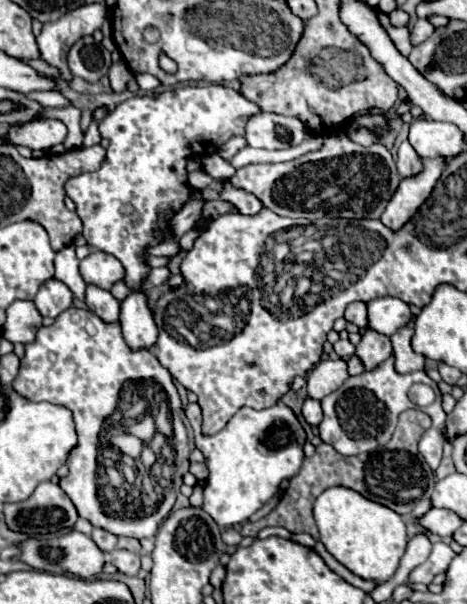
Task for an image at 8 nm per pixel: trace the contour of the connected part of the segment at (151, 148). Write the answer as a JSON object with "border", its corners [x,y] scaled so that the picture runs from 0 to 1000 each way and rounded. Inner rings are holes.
{"border":[[[400,141],[349,151],[336,161],[281,161],[251,174],[212,204],[216,227],[233,233],[212,283],[152,293],[139,303],[139,316],[161,336],[161,353],[178,366],[178,392],[191,402],[191,409],[208,409],[225,419],[246,422],[268,442],[268,472],[276,475],[276,488],[259,498],[255,531],[263,541],[263,558],[281,578],[319,578],[336,565],[336,541],[315,502],[315,488],[306,482],[306,469],[319,459],[323,445],[310,435],[310,425],[319,406],[340,406],[366,396],[362,363],[379,349],[388,349],[388,343],[405,333],[413,320],[400,300],[400,263],[413,257],[435,257],[443,250],[465,250],[495,227],[525,224],[529,197],[555,184],[559,180],[546,171],[529,167],[512,151],[478,141],[443,144]]]}

